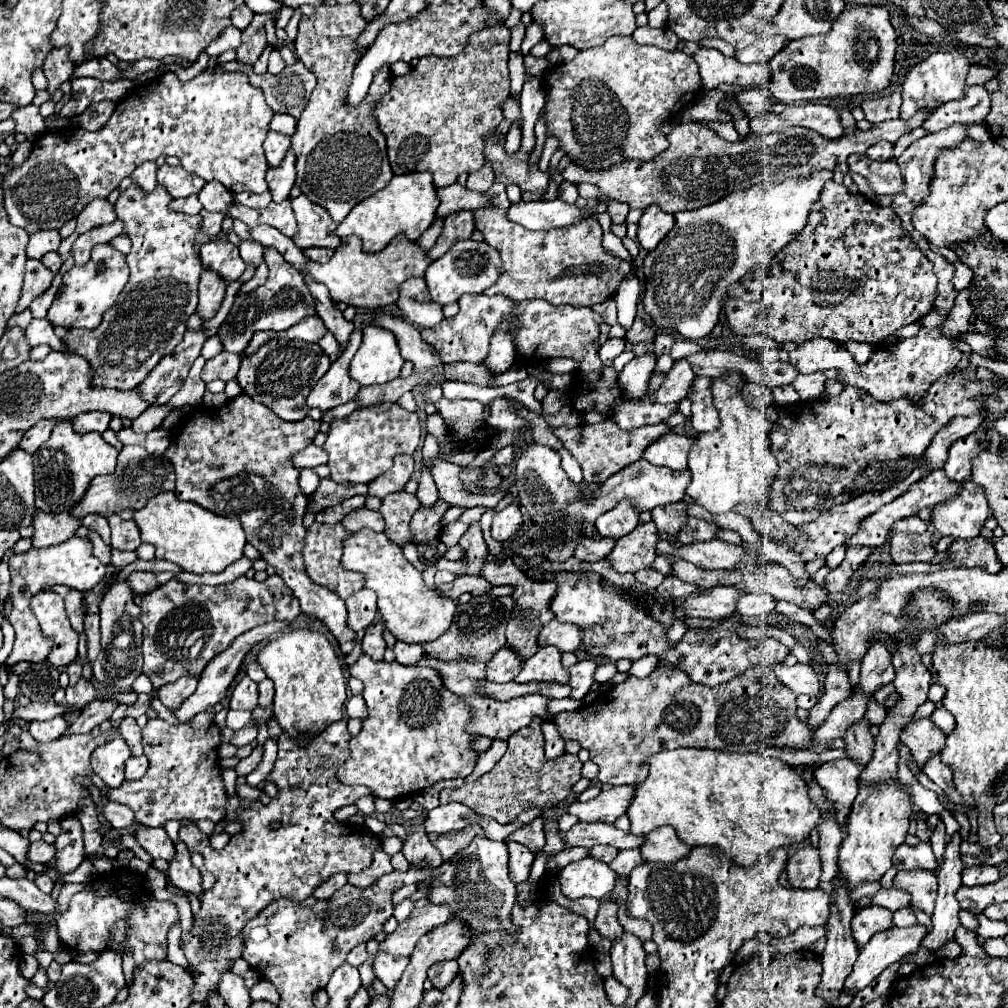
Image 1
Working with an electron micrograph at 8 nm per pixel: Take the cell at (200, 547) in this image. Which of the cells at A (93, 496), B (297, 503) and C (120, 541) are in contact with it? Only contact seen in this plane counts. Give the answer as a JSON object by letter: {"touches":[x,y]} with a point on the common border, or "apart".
{"A":{"touches":[148,500]},"B":{"touches":[213,512]},"C":{"touches":[137,530]}}

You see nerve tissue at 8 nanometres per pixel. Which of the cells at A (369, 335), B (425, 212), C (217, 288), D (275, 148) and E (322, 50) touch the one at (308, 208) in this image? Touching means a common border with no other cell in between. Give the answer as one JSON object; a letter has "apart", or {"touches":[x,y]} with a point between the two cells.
{"A":"apart","B":{"touches":[336,234]},"C":"apart","D":"apart","E":{"touches":[322,207]}}

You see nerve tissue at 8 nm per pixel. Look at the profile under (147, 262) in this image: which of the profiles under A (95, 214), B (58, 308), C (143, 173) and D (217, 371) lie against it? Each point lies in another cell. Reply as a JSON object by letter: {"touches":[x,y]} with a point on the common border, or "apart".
{"A":{"touches":[114,212]},"B":{"touches":[111,305]},"C":{"touches":[144,191]},"D":"apart"}

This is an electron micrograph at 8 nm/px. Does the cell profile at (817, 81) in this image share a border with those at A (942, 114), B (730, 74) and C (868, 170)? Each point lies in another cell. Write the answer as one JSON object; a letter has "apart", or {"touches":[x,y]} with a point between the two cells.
{"A":"apart","B":{"touches":[771,74]},"C":"apart"}

